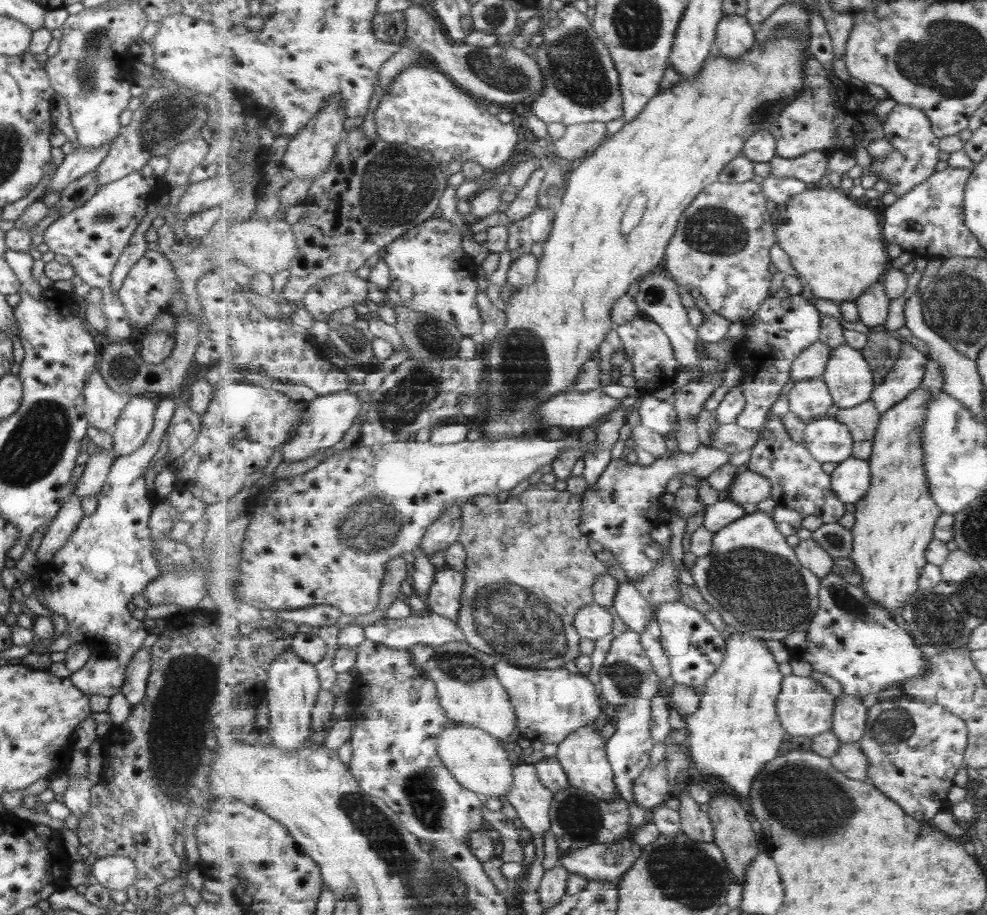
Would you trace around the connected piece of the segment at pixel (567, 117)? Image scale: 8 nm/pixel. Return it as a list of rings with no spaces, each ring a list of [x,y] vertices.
[[[567,4],[557,14],[553,14],[561,19],[561,23],[555,28],[541,26],[536,39],[540,43],[540,49],[535,52],[534,56],[542,66],[546,83],[543,94],[539,99],[529,102],[528,110],[545,124],[561,122],[569,126],[596,121],[606,124],[624,116],[624,98],[622,85],[620,84],[620,72],[616,68],[610,50],[607,49],[602,38],[598,36],[594,29],[593,22],[589,22],[589,18],[579,11],[579,7],[574,4]]]

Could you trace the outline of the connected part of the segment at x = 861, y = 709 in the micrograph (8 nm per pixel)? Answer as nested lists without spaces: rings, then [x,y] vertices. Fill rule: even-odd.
[[[842,694],[834,710],[834,734],[847,744],[861,742],[867,732],[868,706],[862,697]]]

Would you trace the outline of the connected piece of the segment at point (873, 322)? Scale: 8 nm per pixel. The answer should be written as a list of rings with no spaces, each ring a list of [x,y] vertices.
[[[879,281],[875,283],[865,295],[861,295],[856,302],[859,319],[869,329],[873,326],[885,326],[889,318],[890,296],[886,293],[886,286]]]

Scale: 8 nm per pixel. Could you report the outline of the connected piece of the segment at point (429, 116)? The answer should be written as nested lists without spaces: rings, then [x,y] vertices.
[[[431,61],[404,70],[390,86],[390,91],[380,99],[373,116],[379,136],[389,144],[432,152],[443,167],[451,160],[462,164],[472,160],[493,172],[515,154],[515,146],[521,138],[515,126],[499,122],[499,118],[487,110],[487,105],[485,100],[459,88]]]

